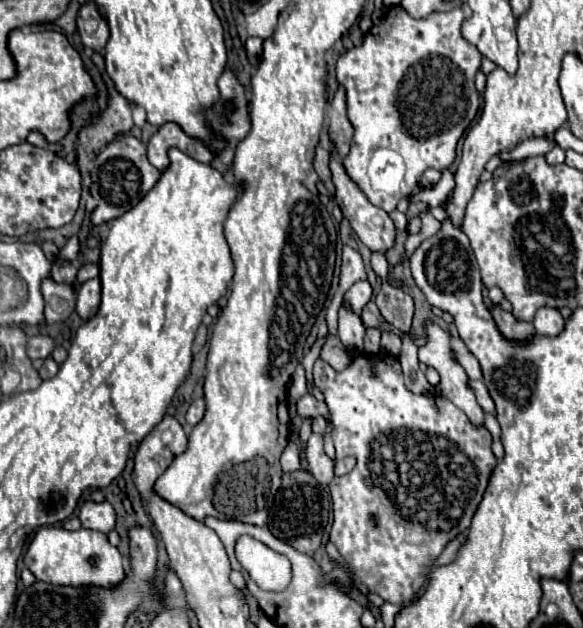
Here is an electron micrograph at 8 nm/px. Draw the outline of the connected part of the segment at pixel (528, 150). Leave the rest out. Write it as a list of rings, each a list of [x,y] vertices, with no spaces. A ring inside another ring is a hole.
[[[547,138],[525,140],[525,142],[519,144],[517,148],[513,148],[513,150],[507,154],[507,158],[523,160],[523,158],[533,158],[533,156],[545,156],[553,146],[555,146],[555,140],[547,140]]]

